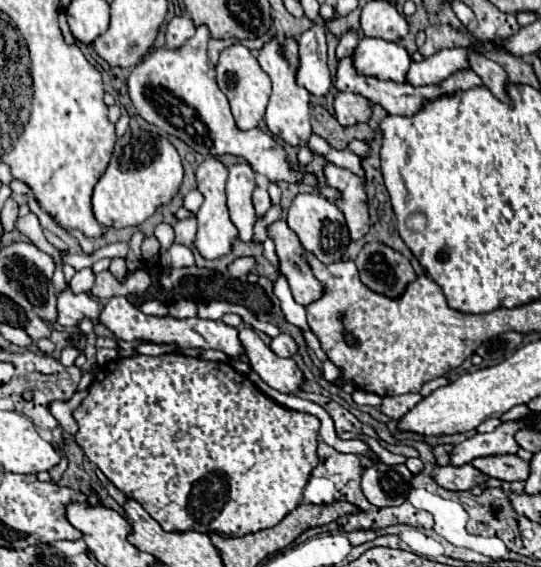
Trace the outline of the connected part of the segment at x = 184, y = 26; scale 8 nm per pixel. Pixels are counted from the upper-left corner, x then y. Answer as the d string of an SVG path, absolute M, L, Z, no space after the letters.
M175 16L167 26L167 46L171 50L181 48L195 32L195 24L187 16Z

